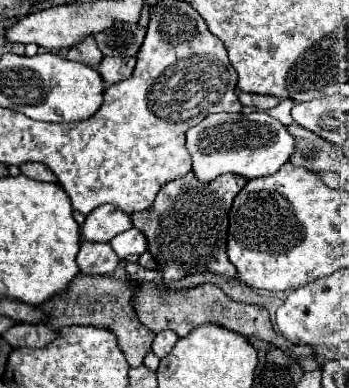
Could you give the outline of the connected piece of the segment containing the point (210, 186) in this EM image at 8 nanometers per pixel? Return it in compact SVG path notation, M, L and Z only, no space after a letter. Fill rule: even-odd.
M193 171L181 179L169 181L159 193L155 203L139 213L133 213L133 225L149 241L149 251L155 255L159 271L167 281L179 281L189 273L213 271L219 275L235 277L235 267L225 255L227 243L227 215L235 195L247 181L239 175L219 175L213 181L197 181ZM167 261L167 275L165 275Z

